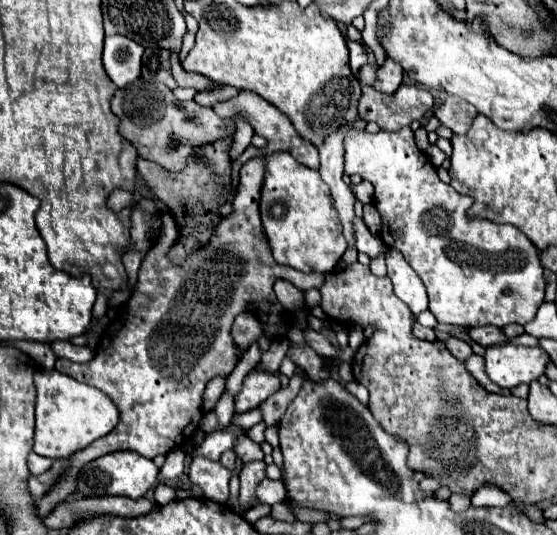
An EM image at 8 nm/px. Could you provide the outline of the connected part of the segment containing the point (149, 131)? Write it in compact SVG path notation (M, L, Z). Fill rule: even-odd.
M137 83L117 89L111 99L111 111L119 117L119 133L137 153L169 171L181 171L193 147L235 133L231 119L221 119L211 107L201 107L195 101L179 101L165 83Z

